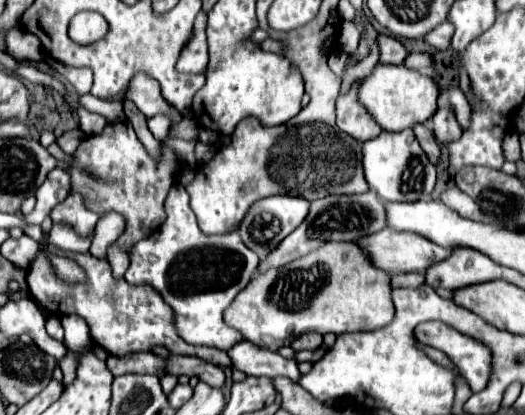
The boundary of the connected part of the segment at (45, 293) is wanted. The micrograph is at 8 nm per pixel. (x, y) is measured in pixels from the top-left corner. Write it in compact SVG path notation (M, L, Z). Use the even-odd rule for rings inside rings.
M48 243L48 249L52 253L68 253L68 257L76 257L76 263L84 269L86 279L80 283L68 283L60 281L56 273L52 273L52 265L48 265L48 257L36 255L32 261L26 281L32 299L48 313L54 317L62 315L80 315L88 327L92 341L106 349L110 355L124 357L136 351L152 351L154 347L162 345L172 353L178 355L196 355L206 361L212 361L214 365L230 365L230 359L226 351L214 349L214 347L204 347L204 345L188 345L182 341L182 337L172 329L172 309L164 303L160 293L152 293L148 285L132 285L124 281L124 277L116 279L112 277L112 269L106 259L96 259L90 253L72 253L72 251L60 251L56 245Z

